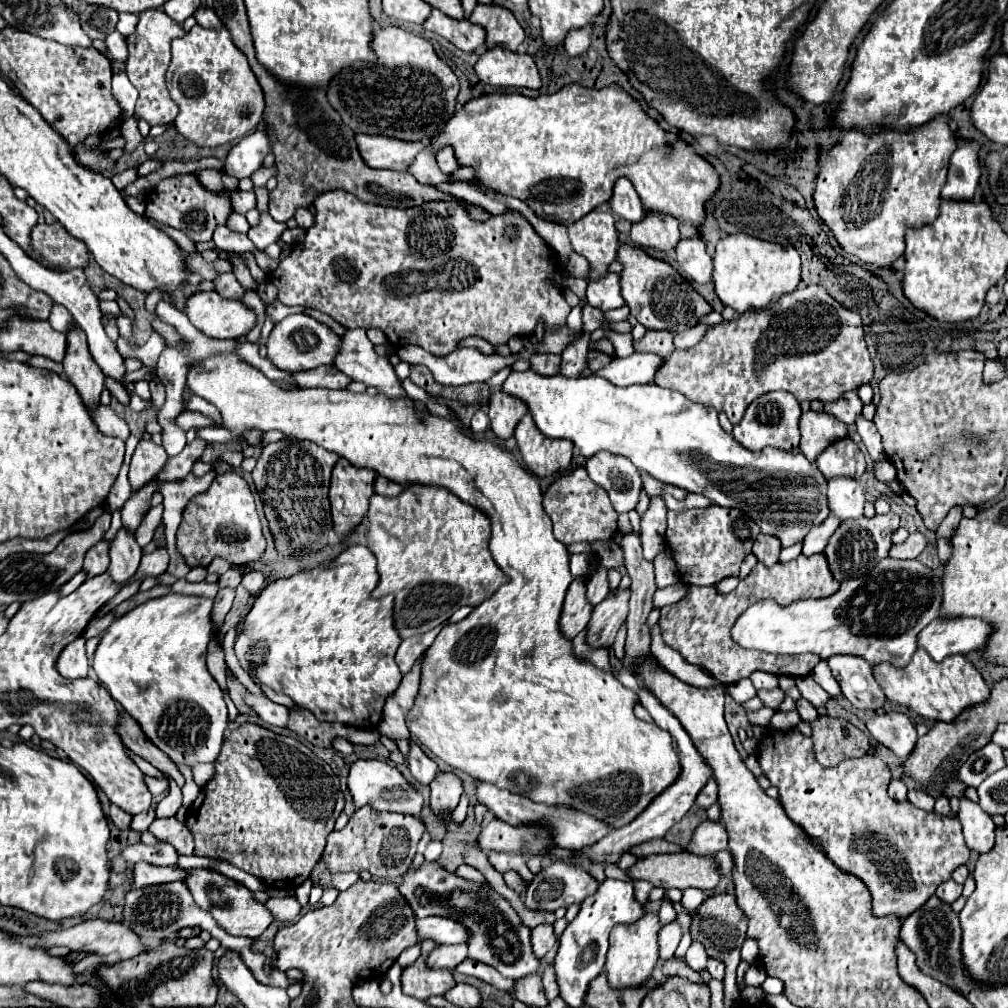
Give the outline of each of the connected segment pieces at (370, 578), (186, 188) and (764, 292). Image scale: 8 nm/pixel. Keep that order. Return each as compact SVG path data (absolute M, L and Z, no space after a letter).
M348 546L326 564L268 584L246 614L242 634L236 640L236 656L242 668L260 684L290 696L296 706L310 710L318 720L348 726L378 726L386 696L394 692L402 680L394 662L402 640L392 620L394 598L370 598L376 584L376 558L368 546Z
M176 174L166 180L162 180L146 200L146 214L150 218L156 218L158 222L164 222L172 228L182 230L188 238L194 242L210 242L214 228L218 224L226 224L228 216L232 214L232 200L230 192L224 190L222 194L214 194L206 190L196 174Z
M730 234L716 244L714 288L718 298L738 314L746 310L764 310L780 296L794 292L800 284L800 254L794 246L782 246L758 240L748 234Z

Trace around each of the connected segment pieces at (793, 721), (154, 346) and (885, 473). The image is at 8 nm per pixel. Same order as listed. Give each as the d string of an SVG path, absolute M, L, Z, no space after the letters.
M797 710L790 712L777 711L771 718L768 728L773 730L788 730L791 729L801 721Z
M152 330L152 336L150 336L150 340L144 344L144 346L140 346L140 348L130 348L122 338L118 340L118 348L126 348L124 352L124 356L136 356L136 358L140 358L142 362L144 362L144 366L150 366L150 368L154 368L156 366L156 362L158 362L158 354L164 350L164 338L156 332L156 330Z
M882 460L882 462L874 464L874 472L876 472L876 478L884 484L888 484L890 480L896 478L896 470L894 470L894 465L890 460Z

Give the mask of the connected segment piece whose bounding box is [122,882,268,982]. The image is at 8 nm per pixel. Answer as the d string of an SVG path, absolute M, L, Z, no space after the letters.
M170 882L170 884L154 884L154 886L146 886L146 888L132 888L126 894L124 900L124 910L122 910L122 922L128 924L140 938L142 942L146 942L146 946L156 946L160 940L164 938L172 938L178 930L186 928L186 926L200 926L202 930L208 930L212 934L212 938L220 940L220 944L224 948L238 948L238 952L242 954L242 958L246 960L246 966L252 968L254 976L258 976L262 982L268 980L268 976L264 974L264 954L254 954L250 950L252 940L246 936L232 936L226 934L216 922L214 918L210 918L210 914L206 914L206 910L200 910L194 900L190 890L186 888L184 882Z

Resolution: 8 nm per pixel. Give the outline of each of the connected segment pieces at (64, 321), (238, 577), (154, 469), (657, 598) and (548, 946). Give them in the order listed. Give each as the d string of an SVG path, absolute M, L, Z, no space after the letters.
M54 304L48 320L50 320L50 324L52 324L58 332L62 332L62 334L68 334L68 332L76 326L74 318L70 318L70 312L68 312L64 306L58 306L58 304Z
M236 566L236 568L230 568L230 570L228 570L226 574L222 574L222 576L220 576L220 580L218 580L220 588L222 588L222 586L236 588L240 582L242 582L242 574L238 574L238 566Z
M142 440L134 450L130 474L128 474L132 492L140 490L142 486L146 486L146 482L150 482L156 474L160 474L166 462L168 462L168 454L162 446Z
M680 582L680 584L674 584L674 586L666 586L666 588L658 588L656 594L654 594L654 606L656 608L662 608L666 604L674 604L678 602L682 596L686 594L686 586Z
M542 924L532 930L532 946L538 958L544 958L548 952L552 954L558 950L558 936L554 934L550 924Z

